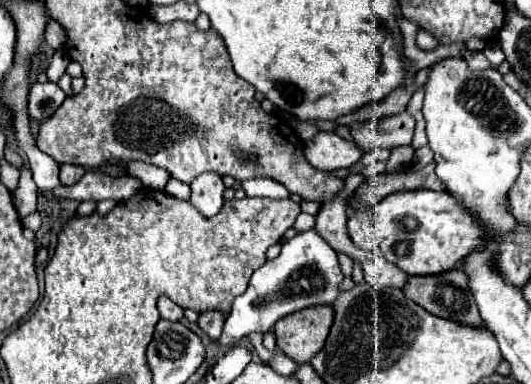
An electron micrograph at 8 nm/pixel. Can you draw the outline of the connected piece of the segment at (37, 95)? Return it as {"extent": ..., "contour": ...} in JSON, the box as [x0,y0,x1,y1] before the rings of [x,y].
{"extent":[30,82,66,122],"contour":[[[34,82],[30,88],[30,118],[36,122],[42,122],[44,118],[50,118],[58,106],[64,102],[66,94],[52,82]]]}

